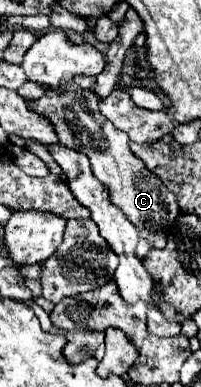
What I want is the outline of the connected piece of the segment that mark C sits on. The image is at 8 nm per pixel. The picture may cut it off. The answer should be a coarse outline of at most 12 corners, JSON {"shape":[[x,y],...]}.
{"shape":[[81,90],[29,102],[163,248],[177,200]]}

